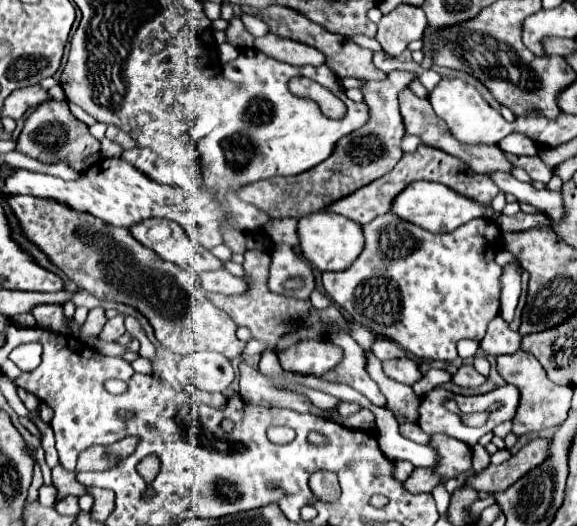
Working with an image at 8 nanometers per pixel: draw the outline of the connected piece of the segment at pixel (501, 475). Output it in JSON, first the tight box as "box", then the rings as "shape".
{"box":[466,438,552,494],"shape":[[[534,438],[526,446],[522,446],[516,454],[512,454],[510,460],[506,460],[500,466],[490,464],[484,472],[470,476],[466,484],[476,490],[484,490],[488,494],[504,492],[524,474],[534,470],[534,466],[540,466],[546,462],[550,444],[552,444],[550,438]]]}

